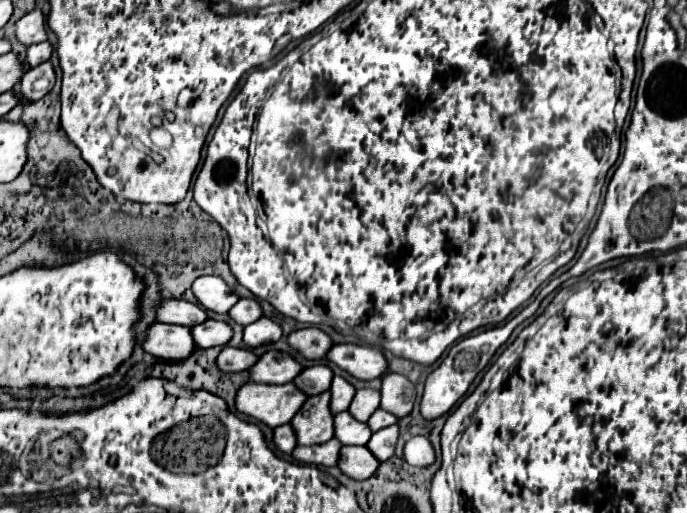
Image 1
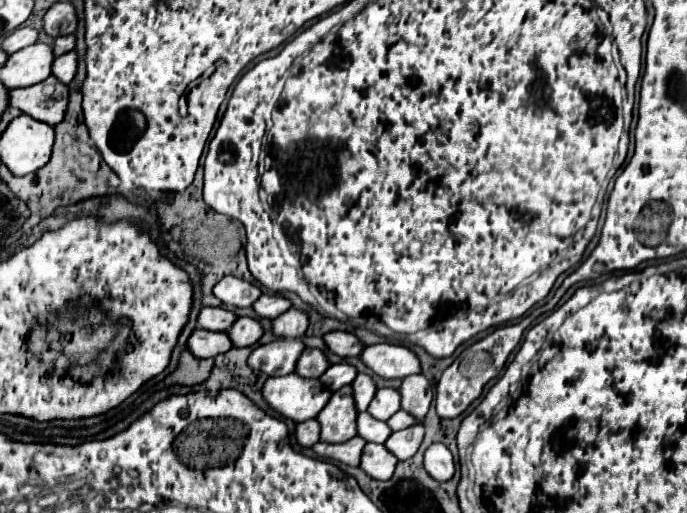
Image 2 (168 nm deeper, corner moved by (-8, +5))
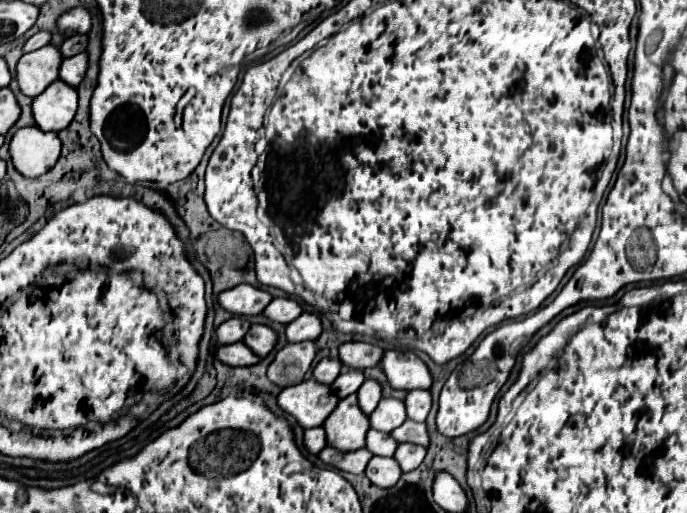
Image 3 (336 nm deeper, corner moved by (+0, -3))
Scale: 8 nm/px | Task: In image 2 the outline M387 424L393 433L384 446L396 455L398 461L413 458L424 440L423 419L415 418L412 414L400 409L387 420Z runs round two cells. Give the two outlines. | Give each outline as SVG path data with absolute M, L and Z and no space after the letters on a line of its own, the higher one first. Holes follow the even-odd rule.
M401 409L387 420L387 424L392 431L404 430L418 423L423 423L423 419L415 418L412 414L408 414L408 412Z
M418 423L404 430L393 431L391 438L388 438L384 446L396 455L398 461L405 461L413 458L418 453L424 436L425 428L423 428L423 423Z

